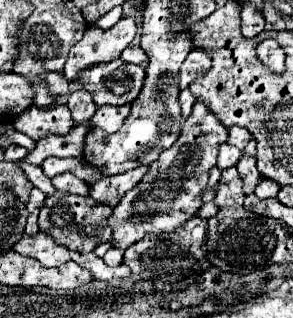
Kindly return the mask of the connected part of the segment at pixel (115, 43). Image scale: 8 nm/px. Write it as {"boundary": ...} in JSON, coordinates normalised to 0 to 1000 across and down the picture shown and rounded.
{"boundary":[[[416,53],[369,97],[300,85],[280,129],[259,135],[232,167],[218,242],[232,255],[259,255],[280,217],[328,198],[369,198],[403,186],[403,173],[451,135],[457,110],[464,110],[457,53]]]}

